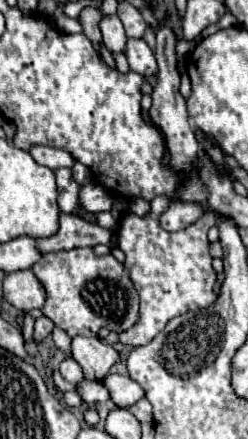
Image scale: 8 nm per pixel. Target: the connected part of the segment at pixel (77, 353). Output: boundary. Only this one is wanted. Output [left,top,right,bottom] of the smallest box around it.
[72,336,120,380]

